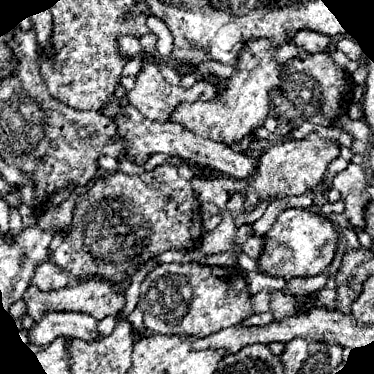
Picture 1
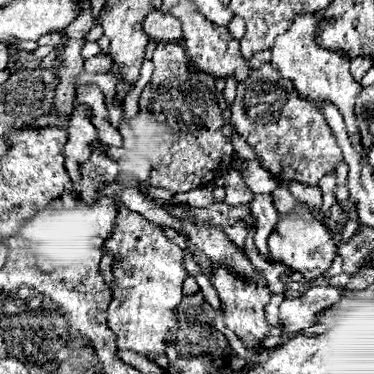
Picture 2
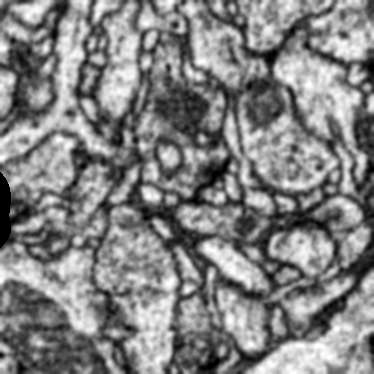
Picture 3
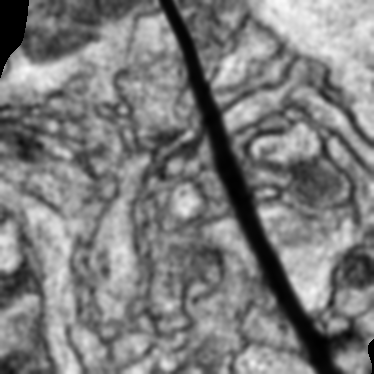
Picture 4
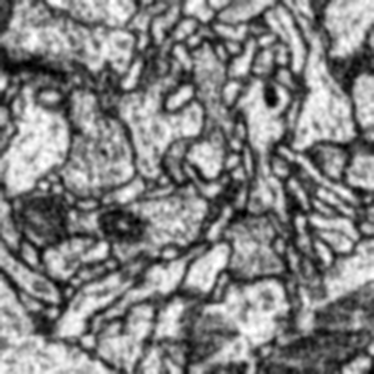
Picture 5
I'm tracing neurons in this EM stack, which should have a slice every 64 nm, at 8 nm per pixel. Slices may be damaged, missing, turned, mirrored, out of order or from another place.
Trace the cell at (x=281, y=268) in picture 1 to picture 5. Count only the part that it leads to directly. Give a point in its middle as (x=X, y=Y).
(x=63, y=257)

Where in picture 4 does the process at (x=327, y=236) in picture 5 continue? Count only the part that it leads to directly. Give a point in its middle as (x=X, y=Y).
(x=106, y=144)

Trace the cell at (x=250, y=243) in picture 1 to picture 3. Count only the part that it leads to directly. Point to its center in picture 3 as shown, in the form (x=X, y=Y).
(x=286, y=205)

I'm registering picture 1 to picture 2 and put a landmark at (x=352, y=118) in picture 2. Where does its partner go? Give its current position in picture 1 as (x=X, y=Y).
(x=238, y=351)

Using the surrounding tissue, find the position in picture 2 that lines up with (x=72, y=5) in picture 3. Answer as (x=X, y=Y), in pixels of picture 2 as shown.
(x=70, y=11)

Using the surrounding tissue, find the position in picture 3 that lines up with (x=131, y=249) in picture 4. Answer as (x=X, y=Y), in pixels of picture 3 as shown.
(x=128, y=111)

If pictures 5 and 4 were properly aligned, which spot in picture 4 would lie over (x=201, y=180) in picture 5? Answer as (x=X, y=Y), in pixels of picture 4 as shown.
(x=196, y=180)

